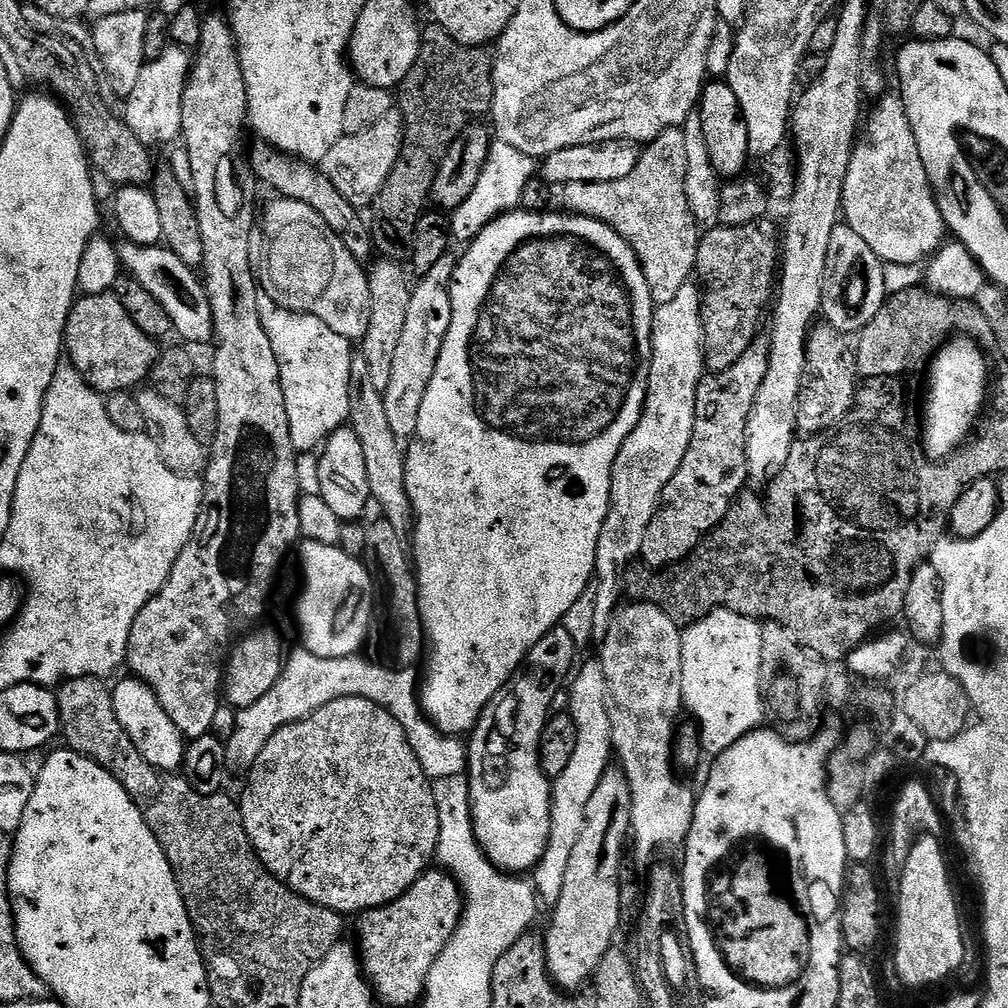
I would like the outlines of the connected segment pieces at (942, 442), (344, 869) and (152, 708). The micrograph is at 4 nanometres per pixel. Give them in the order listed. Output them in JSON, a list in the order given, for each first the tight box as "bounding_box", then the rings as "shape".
[{"bounding_box":[922,338,984,458],"shape":[[[952,338],[944,345],[945,348],[935,353],[932,364],[932,385],[928,388],[928,401],[924,404],[924,432],[922,428],[923,447],[929,457],[943,458],[953,451],[961,443],[960,435],[964,427],[980,412],[980,402],[984,398],[984,368],[978,358],[979,349],[970,342],[964,344],[960,338]]]},{"bounding_box":[238,697,439,914],"shape":[[[361,697],[338,698],[304,720],[282,726],[260,749],[255,764],[247,769],[248,785],[240,800],[238,796],[238,823],[248,847],[254,853],[261,869],[273,880],[279,880],[289,892],[304,897],[319,908],[329,908],[332,912],[363,914],[374,908],[383,908],[394,902],[407,888],[423,876],[433,859],[436,844],[439,842],[439,814],[433,803],[433,789],[421,768],[421,764],[405,740],[403,729],[386,709]]]},{"bounding_box":[111,678,185,774],"shape":[[[127,678],[117,688],[111,689],[112,706],[116,715],[115,727],[121,728],[128,735],[130,743],[136,747],[135,755],[151,768],[169,774],[184,763],[185,737],[180,735],[170,718],[164,713],[152,689],[139,678]]]}]

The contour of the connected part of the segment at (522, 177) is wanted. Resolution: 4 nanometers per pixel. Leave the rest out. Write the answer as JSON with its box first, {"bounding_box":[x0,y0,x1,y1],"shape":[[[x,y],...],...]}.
{"bounding_box":[448,141,534,244],"shape":[[[493,141],[489,147],[486,166],[478,176],[477,185],[471,191],[470,197],[466,198],[466,202],[451,213],[452,218],[448,220],[449,235],[454,240],[456,238],[462,241],[462,244],[470,242],[490,221],[505,212],[515,211],[520,205],[523,190],[529,185],[528,171],[532,164],[534,168],[533,157],[514,150],[506,143]]]}

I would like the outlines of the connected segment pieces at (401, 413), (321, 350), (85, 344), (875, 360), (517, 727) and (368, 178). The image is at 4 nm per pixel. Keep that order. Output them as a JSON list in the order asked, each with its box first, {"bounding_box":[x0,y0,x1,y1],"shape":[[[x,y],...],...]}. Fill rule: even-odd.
[{"bounding_box":[382,274,452,438],"shape":[[[437,274],[425,275],[417,288],[411,289],[408,306],[404,309],[404,325],[398,338],[398,348],[394,350],[392,369],[387,388],[382,392],[382,403],[389,418],[394,434],[399,438],[411,437],[416,426],[416,415],[423,402],[424,388],[422,378],[430,372],[429,366],[435,364],[436,355],[440,352],[440,344],[448,333],[448,323],[452,317],[452,301],[450,288]],[[424,360],[426,364],[424,365]]]},{"bounding_box":[259,307,350,454],"shape":[[[267,307],[259,309],[259,316],[279,368],[290,443],[297,453],[303,454],[311,448],[319,449],[328,435],[345,423],[344,370],[350,341],[334,334],[334,330],[330,330],[326,322],[318,322],[318,318],[285,308]]]},{"bounding_box":[62,295,154,394],"shape":[[[81,295],[68,309],[68,323],[62,333],[62,344],[66,349],[66,356],[72,359],[74,367],[80,371],[79,379],[87,384],[93,392],[101,394],[120,394],[125,390],[135,389],[149,379],[149,372],[154,365],[152,358],[153,337],[140,331],[129,318],[114,295],[101,296]]]},{"bounding_box":[854,291,946,382],"shape":[[[923,291],[896,292],[893,296],[891,293],[878,314],[874,314],[872,321],[860,329],[855,337],[854,368],[861,377],[869,376],[872,382],[884,377],[900,378],[904,376],[903,372],[910,371],[919,360],[927,361],[933,355],[934,334],[944,329],[946,322],[941,319],[941,297]]]},{"bounding_box":[466,636,562,874],"shape":[[[547,636],[528,649],[521,666],[496,692],[472,729],[466,744],[466,777],[469,788],[469,804],[472,828],[481,853],[499,871],[508,874],[524,874],[539,863],[551,835],[551,783],[540,774],[538,750],[545,733],[548,708],[558,690],[559,667],[562,652],[554,636]]]},{"bounding_box":[322,115,402,201],"shape":[[[395,115],[393,116],[388,116],[385,120],[377,118],[367,127],[341,136],[340,141],[322,161],[323,175],[328,177],[338,194],[346,197],[348,201],[371,201],[379,196],[380,189],[388,181],[388,175],[396,167],[402,147],[402,124]]]}]

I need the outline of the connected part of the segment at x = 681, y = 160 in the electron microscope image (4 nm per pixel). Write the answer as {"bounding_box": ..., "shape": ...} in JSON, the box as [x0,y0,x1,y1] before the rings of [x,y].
{"bounding_box":[550,127,698,305],"shape":[[[679,127],[667,128],[655,140],[647,141],[635,166],[624,178],[601,184],[583,184],[582,182],[558,184],[555,185],[553,191],[556,193],[550,196],[551,203],[553,200],[560,207],[557,209],[568,214],[587,216],[589,220],[601,220],[606,228],[611,228],[615,235],[623,238],[628,243],[631,253],[635,253],[637,258],[644,263],[640,270],[644,273],[645,283],[648,286],[652,285],[653,293],[661,292],[656,298],[659,305],[670,302],[676,296],[682,285],[691,279],[690,274],[693,275],[696,267],[698,234],[693,230],[696,227],[696,221],[685,194],[687,158],[684,135],[685,133]]]}

